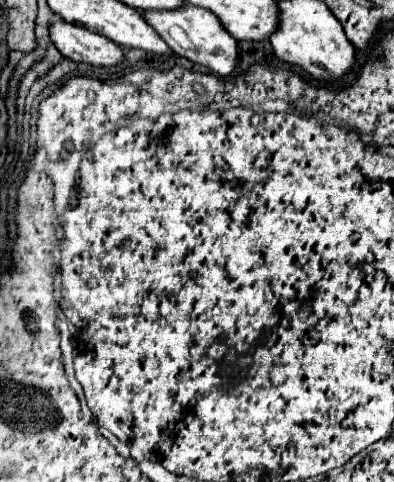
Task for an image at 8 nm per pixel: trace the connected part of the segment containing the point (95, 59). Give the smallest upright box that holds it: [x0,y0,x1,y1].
[49,22,125,66]

